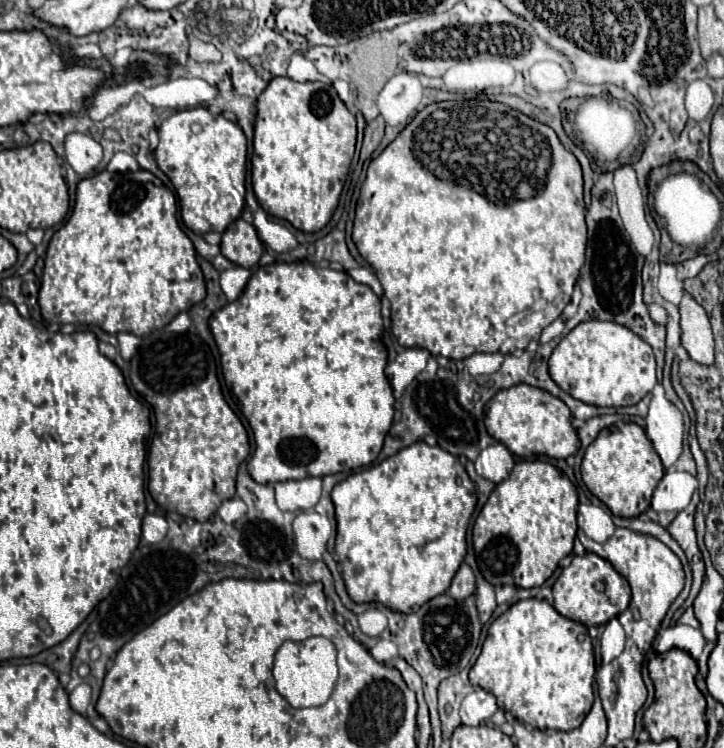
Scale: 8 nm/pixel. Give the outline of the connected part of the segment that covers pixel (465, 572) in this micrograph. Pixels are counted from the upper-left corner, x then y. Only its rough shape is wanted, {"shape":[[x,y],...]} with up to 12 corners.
{"shape":[[470,566],[458,568],[448,592],[454,600],[464,600],[476,590]]}

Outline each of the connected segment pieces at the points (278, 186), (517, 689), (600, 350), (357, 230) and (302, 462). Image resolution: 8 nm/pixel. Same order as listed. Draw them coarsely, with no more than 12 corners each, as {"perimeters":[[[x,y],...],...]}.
{"perimeters":[[[270,80],[252,186],[270,216],[332,218],[356,118],[330,84]],[[546,600],[492,622],[470,682],[538,730],[592,708],[586,626]],[[616,322],[578,324],[548,370],[594,406],[656,386],[650,344]],[[490,100],[376,156],[352,240],[402,348],[538,340],[583,174]],[[306,260],[210,316],[260,484],[374,462],[380,298]]]}

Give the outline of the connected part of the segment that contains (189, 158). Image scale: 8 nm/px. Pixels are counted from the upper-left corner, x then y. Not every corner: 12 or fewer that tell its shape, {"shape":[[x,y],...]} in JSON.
{"shape":[[208,108],[158,128],[184,224],[224,232],[244,210],[246,136]]}

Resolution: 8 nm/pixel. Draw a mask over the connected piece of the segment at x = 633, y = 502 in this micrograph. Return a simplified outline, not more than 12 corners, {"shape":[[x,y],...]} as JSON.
{"shape":[[634,422],[604,428],[582,480],[614,516],[646,512],[664,466]]}

